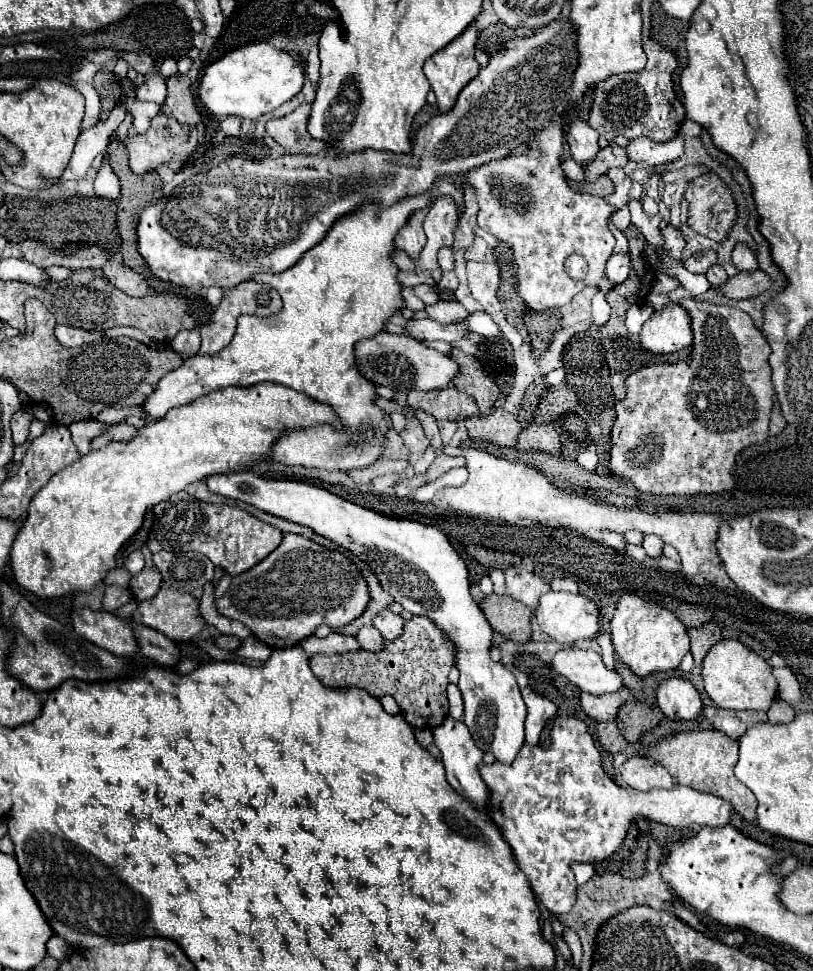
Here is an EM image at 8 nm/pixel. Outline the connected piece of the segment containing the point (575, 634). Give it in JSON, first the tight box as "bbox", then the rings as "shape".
{"bbox":[535,592,601,644],"shape":[[[547,592],[539,600],[539,608],[535,610],[537,624],[545,634],[549,634],[559,644],[573,644],[577,640],[595,640],[601,632],[601,614],[599,604],[583,594],[571,592]]]}

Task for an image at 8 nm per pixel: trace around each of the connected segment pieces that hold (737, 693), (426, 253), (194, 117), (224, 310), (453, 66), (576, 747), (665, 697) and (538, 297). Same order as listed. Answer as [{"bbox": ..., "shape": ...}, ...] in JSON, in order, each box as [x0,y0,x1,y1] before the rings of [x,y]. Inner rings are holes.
[{"bbox":[701,640,777,712],"shape":[[[739,640],[717,642],[703,660],[701,676],[703,676],[709,698],[719,708],[767,712],[771,704],[777,700],[777,680],[773,676],[771,666],[753,650],[745,648]]]},{"bbox":[395,196,457,270],"shape":[[[451,196],[439,198],[425,216],[423,228],[427,234],[427,244],[423,248],[419,262],[411,262],[411,258],[407,258],[403,250],[395,251],[395,262],[401,270],[435,270],[439,266],[437,252],[439,248],[453,244],[453,232],[457,226],[457,210],[455,204],[449,202]]]},{"bbox":[161,74,203,126],"shape":[[[175,74],[175,76],[167,78],[169,94],[167,94],[167,100],[161,106],[161,112],[167,114],[167,116],[173,116],[181,124],[197,126],[197,124],[203,122],[203,116],[197,110],[191,84],[193,84],[191,78],[187,78],[183,74]]]},{"bbox":[199,282,281,354],"shape":[[[241,282],[233,288],[225,290],[225,296],[221,300],[221,304],[217,306],[211,324],[203,326],[201,332],[201,350],[199,354],[217,354],[223,346],[227,346],[227,342],[231,342],[231,334],[235,330],[235,322],[241,314],[255,314],[255,316],[273,316],[279,314],[281,310],[281,296],[269,286],[269,284],[261,284],[261,282]]]},{"bbox":[423,24,479,112],"shape":[[[471,24],[465,34],[461,34],[459,38],[455,38],[453,42],[449,42],[443,50],[439,50],[435,56],[429,56],[425,66],[423,66],[423,72],[431,84],[431,90],[435,92],[437,96],[437,106],[439,106],[439,112],[447,112],[453,108],[459,92],[465,88],[467,82],[471,82],[475,78],[475,74],[479,72],[479,64],[475,60],[475,42],[477,42],[477,30],[475,30],[475,24]]]},{"bbox":[479,718,733,914],"shape":[[[557,718],[551,726],[551,744],[541,748],[539,744],[523,744],[521,752],[511,764],[493,762],[479,764],[479,774],[489,788],[489,806],[487,814],[501,830],[507,844],[513,848],[517,866],[527,874],[533,892],[541,904],[557,914],[565,914],[573,908],[577,900],[577,882],[571,870],[573,862],[603,862],[621,848],[625,834],[637,818],[659,822],[671,828],[691,828],[691,826],[725,826],[733,814],[731,804],[715,794],[699,792],[681,784],[675,784],[671,790],[651,790],[639,792],[633,788],[623,788],[611,780],[611,776],[601,768],[601,754],[595,748],[595,742],[589,734],[589,728],[583,720],[577,718]]]},{"bbox":[657,678,703,720],"shape":[[[671,678],[657,690],[657,704],[669,720],[693,720],[701,714],[703,702],[689,680]]]},{"bbox":[465,122,617,310],"shape":[[[551,122],[547,128],[539,130],[535,138],[529,142],[527,150],[523,154],[505,156],[501,160],[487,162],[479,168],[473,168],[465,174],[467,182],[473,186],[479,202],[479,214],[477,224],[493,234],[497,240],[507,242],[515,252],[517,262],[517,274],[519,274],[519,296],[527,302],[531,310],[549,310],[549,308],[561,308],[571,302],[571,298],[581,292],[585,286],[599,286],[603,292],[611,290],[607,282],[603,282],[603,266],[609,260],[615,238],[609,232],[607,224],[609,218],[617,212],[609,202],[603,198],[591,196],[591,194],[579,194],[573,192],[567,186],[565,172],[561,168],[561,152],[563,152],[563,122]],[[571,254],[579,254],[587,262],[587,276],[583,280],[573,280],[565,272],[565,260]]]}]

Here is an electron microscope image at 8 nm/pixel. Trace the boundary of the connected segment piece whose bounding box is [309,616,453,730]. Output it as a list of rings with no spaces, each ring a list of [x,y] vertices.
[[[413,616],[405,622],[403,634],[395,640],[385,640],[383,650],[367,652],[353,650],[347,654],[315,654],[309,658],[309,666],[313,674],[329,688],[361,688],[369,692],[373,698],[381,698],[385,694],[393,696],[401,708],[403,718],[413,728],[429,728],[433,730],[443,722],[449,710],[447,702],[447,674],[453,666],[453,650],[447,646],[447,638],[427,622],[423,616]]]

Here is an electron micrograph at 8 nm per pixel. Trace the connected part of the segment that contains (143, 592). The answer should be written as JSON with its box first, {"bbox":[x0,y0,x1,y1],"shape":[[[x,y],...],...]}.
{"bbox":[131,568,161,600],"shape":[[[143,568],[131,578],[131,594],[137,600],[149,600],[157,594],[161,584],[161,574],[155,568]]]}

